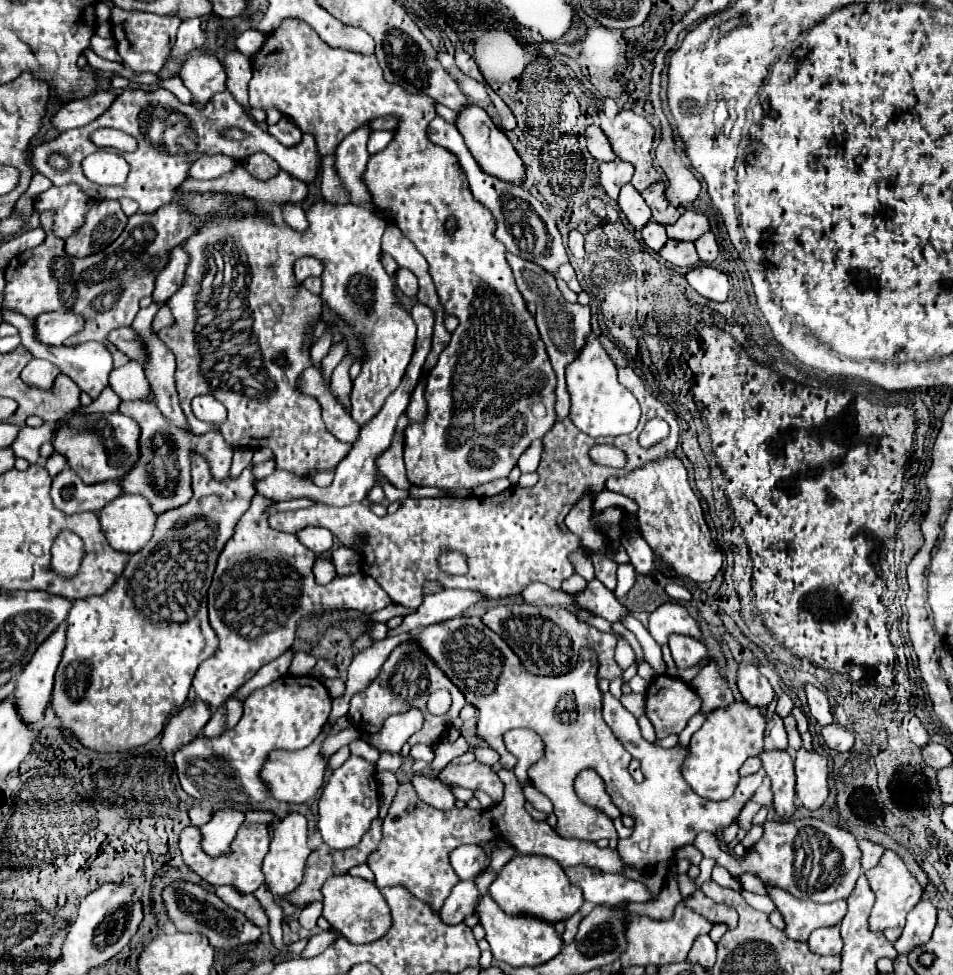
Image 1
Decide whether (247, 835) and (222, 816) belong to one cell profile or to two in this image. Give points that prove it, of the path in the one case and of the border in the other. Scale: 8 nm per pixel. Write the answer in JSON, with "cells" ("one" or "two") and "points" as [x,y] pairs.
{"cells":"two","points":[[200,827],[201,833],[203,833],[203,849],[210,856],[218,857],[229,852],[229,845],[236,837],[240,826],[245,823]]}

